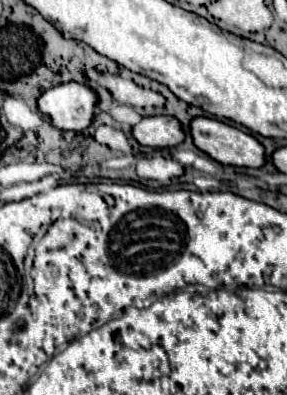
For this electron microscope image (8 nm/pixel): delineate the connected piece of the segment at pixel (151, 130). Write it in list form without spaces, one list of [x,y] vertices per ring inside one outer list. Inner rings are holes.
[[[144,117],[132,125],[132,137],[146,147],[174,147],[184,141],[180,123],[174,117]]]

